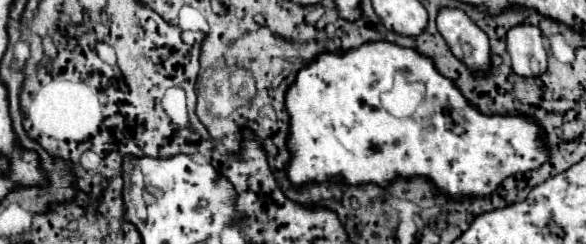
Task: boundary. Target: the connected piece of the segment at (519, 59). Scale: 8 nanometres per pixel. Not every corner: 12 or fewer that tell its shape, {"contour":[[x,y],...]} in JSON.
{"contour":[[536,25],[510,27],[514,73],[546,71],[548,51]]}

